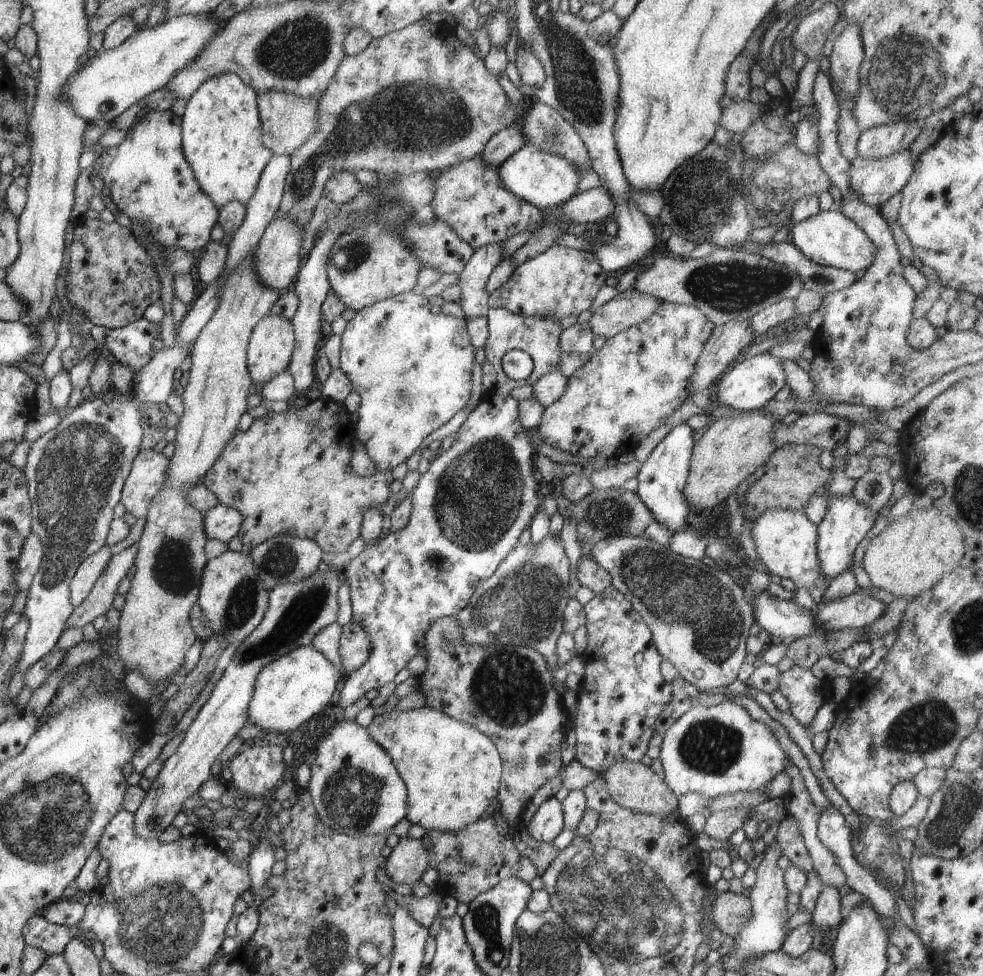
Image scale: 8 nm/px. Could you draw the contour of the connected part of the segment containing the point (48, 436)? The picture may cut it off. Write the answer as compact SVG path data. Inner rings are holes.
M178 343L174 344L174 346L172 346L171 348L163 348L157 351L156 356L152 356L152 360L150 360L148 364L146 364L143 368L140 368L138 372L134 373L133 386L132 386L132 390L130 391L133 393L133 395L130 395L130 394L123 395L119 391L114 391L113 393L105 393L105 394L96 396L96 398L92 399L92 401L90 402L84 401L74 410L69 409L66 413L64 413L63 419L61 420L60 424L56 426L56 428L52 428L52 430L50 430L49 432L46 432L46 434L43 434L40 438L38 438L38 440L35 440L34 442L32 442L32 447L30 448L30 452L28 452L28 460L26 460L26 466L23 468L23 470L24 470L24 473L27 474L27 484L29 485L29 492L31 494L31 500L33 501L32 503L32 513L33 513L33 518L34 518L33 531L35 531L36 536L38 536L38 538L40 538L43 541L45 554L44 554L43 564L40 564L39 573L35 577L34 583L31 585L31 591L28 592L28 602L26 602L26 607L24 608L23 614L26 614L26 616L28 616L28 621L30 622L29 630L27 631L26 643L23 645L23 655L20 656L19 664L16 664L15 672L12 672L12 676L14 676L16 672L25 672L28 670L28 668L31 668L35 663L39 663L39 661L43 659L44 656L48 655L48 652L52 652L52 648L55 648L56 644L59 643L59 640L62 638L62 632L64 631L64 628L66 626L66 620L68 620L68 618L72 616L72 612L74 612L74 607L75 607L74 605L72 605L72 600L71 600L71 581L74 579L75 573L78 571L80 564L83 564L83 561L87 560L88 556L91 556L93 553L99 552L100 548L104 548L104 546L106 545L106 538L108 534L110 533L110 522L112 522L112 518L114 518L114 512L112 512L112 510L114 510L114 506L118 504L118 500L120 500L120 498L123 498L122 486L126 486L127 477L131 475L131 468L134 466L134 464L132 463L132 460L135 460L136 456L139 456L139 453L140 453L140 442L143 442L143 441L142 441L142 424L140 424L140 410L138 410L138 406L140 406L142 402L166 402L166 400L168 400L168 396L170 396L170 394L174 392L174 386L172 386L172 384L174 384L174 372L176 372L176 370L178 370L178 368L180 368L181 365L184 363L184 360L186 360L186 358L188 358L188 356L191 356L191 355L192 355L192 346L182 346L182 344L178 344Z

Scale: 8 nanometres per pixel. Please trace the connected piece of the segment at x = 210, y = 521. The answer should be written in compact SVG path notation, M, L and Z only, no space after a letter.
M222 503L208 511L205 516L208 539L220 540L224 544L230 543L239 534L244 520L238 510Z

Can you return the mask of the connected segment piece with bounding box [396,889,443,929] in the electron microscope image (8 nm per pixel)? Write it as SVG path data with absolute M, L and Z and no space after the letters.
M431 889L430 894L424 898L417 898L414 895L396 896L398 907L408 910L412 919L426 929L430 929L436 915L439 914L442 899L435 889Z

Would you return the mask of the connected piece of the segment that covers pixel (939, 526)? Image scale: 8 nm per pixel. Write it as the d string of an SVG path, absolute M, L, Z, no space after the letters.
M913 507L906 516L891 518L890 524L871 540L866 549L862 566L864 566L863 571L870 577L874 588L890 592L896 598L914 599L922 592L932 589L950 572L963 566L966 559L965 553L964 536L954 520L934 507L924 509Z

